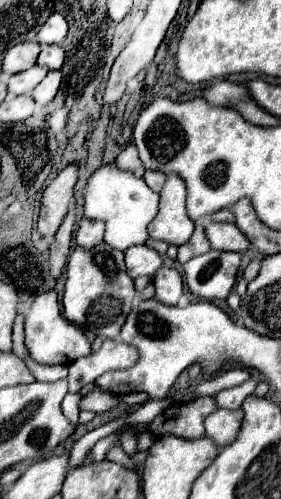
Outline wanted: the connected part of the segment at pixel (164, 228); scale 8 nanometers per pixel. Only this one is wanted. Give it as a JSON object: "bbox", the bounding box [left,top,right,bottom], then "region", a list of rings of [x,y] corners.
{"bbox":[149,174,193,246],"region":[[[175,174],[167,176],[167,182],[161,190],[159,214],[149,224],[151,238],[163,240],[175,246],[181,246],[191,238],[193,222],[185,212],[185,194],[187,194],[187,188],[183,180]]]}

